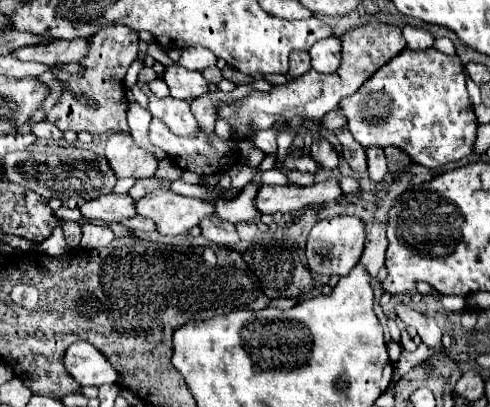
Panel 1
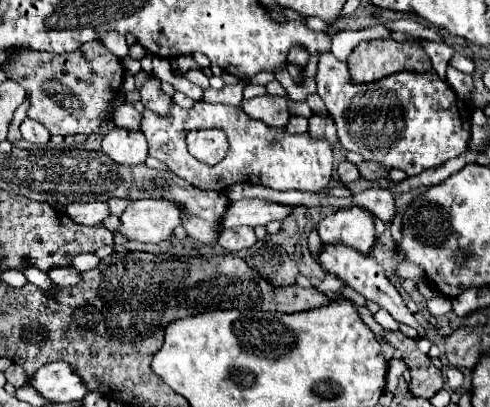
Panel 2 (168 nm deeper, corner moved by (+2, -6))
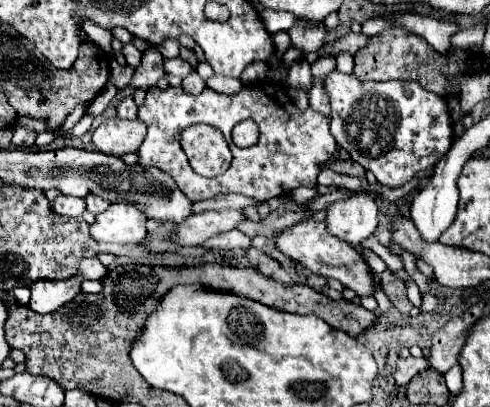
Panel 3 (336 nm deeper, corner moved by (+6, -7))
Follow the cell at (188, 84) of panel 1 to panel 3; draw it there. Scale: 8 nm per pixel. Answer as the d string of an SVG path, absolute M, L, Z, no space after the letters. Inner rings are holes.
M197 71L189 73L189 75L183 79L183 89L185 89L187 93L191 93L191 95L201 93L201 89L203 89L203 87L205 87L205 81L199 77L199 73L197 73Z

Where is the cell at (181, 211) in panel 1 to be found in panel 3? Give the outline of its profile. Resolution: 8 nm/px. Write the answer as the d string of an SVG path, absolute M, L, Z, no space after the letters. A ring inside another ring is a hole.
M111 203L89 227L91 239L99 243L141 243L147 235L147 215L127 203Z

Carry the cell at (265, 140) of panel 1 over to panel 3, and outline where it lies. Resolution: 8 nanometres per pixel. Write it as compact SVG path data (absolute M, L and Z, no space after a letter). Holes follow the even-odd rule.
M213 75L205 81L211 89L219 91L219 93L225 93L225 95L231 95L231 93L237 93L241 89L241 81L239 79L233 79L233 77L219 77L219 75Z

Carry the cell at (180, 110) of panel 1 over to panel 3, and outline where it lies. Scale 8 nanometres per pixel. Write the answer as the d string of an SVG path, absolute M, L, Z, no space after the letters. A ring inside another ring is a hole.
M149 47L143 55L141 55L141 63L135 67L135 75L131 79L133 87L143 87L145 91L149 87L153 87L161 77L165 75L163 69L163 55L155 49Z

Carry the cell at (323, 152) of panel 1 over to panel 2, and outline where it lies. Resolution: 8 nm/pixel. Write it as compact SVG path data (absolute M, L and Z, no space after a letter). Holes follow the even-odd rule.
M311 116L309 118L309 134L313 140L327 140L331 146L335 146L339 142L337 132L335 132L335 124L331 118L321 118L321 116Z

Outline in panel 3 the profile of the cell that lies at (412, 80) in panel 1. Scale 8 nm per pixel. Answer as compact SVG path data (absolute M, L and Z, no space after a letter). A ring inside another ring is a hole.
M335 69L327 75L325 89L331 97L331 131L337 145L347 149L353 161L373 171L381 185L401 187L411 181L417 171L435 165L453 143L453 129L445 101L439 95L425 91L419 83L359 81L355 75L343 75Z

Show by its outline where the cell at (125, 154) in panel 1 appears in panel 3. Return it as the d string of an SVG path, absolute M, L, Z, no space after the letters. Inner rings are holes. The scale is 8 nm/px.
M111 117L99 123L93 131L93 143L99 151L111 155L123 155L137 151L147 135L147 127L141 119L121 119Z

